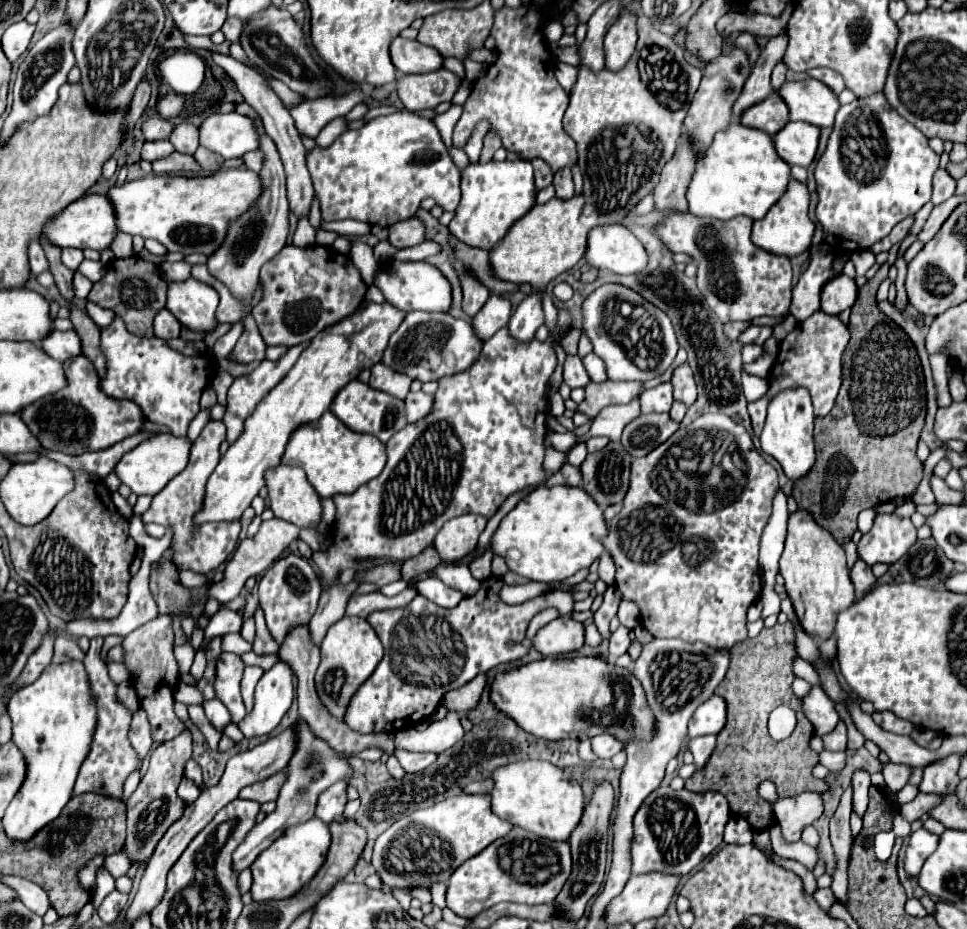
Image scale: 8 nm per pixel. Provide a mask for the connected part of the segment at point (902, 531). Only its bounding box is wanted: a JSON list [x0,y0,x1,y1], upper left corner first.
[859,514,917,566]

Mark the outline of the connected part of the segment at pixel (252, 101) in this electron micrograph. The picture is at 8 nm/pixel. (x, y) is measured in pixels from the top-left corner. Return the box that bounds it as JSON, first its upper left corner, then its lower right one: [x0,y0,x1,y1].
[211,52,313,218]

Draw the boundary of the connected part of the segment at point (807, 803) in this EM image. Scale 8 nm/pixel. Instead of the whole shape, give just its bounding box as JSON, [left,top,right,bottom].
[757,780,823,842]

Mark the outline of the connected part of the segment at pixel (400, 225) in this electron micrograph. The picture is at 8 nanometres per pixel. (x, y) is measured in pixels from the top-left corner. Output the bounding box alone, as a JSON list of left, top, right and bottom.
[389,216,425,248]

